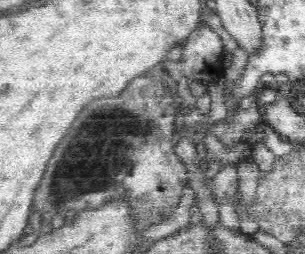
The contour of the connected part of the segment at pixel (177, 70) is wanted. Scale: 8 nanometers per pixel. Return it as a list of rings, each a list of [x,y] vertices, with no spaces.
[[[199,26],[187,36],[184,45],[181,61],[166,60],[164,64],[164,69],[170,71],[176,84],[182,76],[186,76],[188,84],[192,80],[208,84],[225,72],[222,63],[224,44],[210,27]]]

